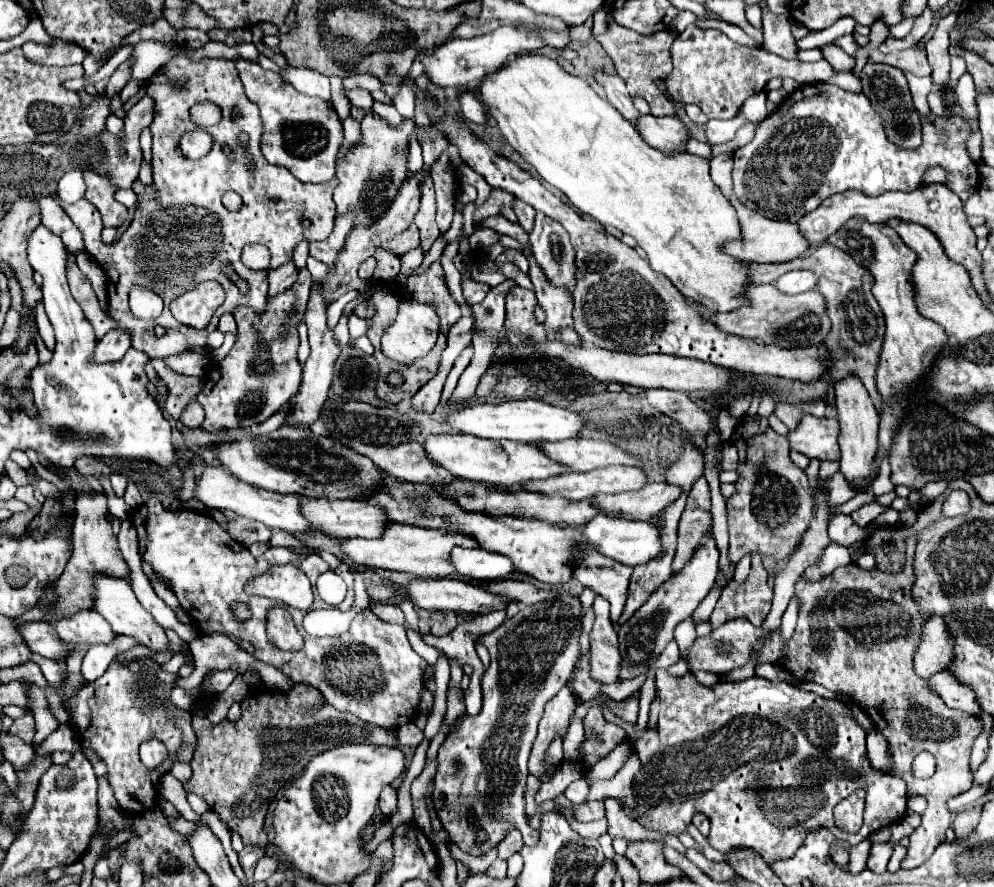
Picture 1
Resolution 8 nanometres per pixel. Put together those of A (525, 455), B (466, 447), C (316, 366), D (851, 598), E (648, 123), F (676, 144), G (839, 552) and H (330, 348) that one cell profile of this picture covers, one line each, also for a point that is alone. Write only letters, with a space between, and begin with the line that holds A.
A B
C H
D
E F
G

